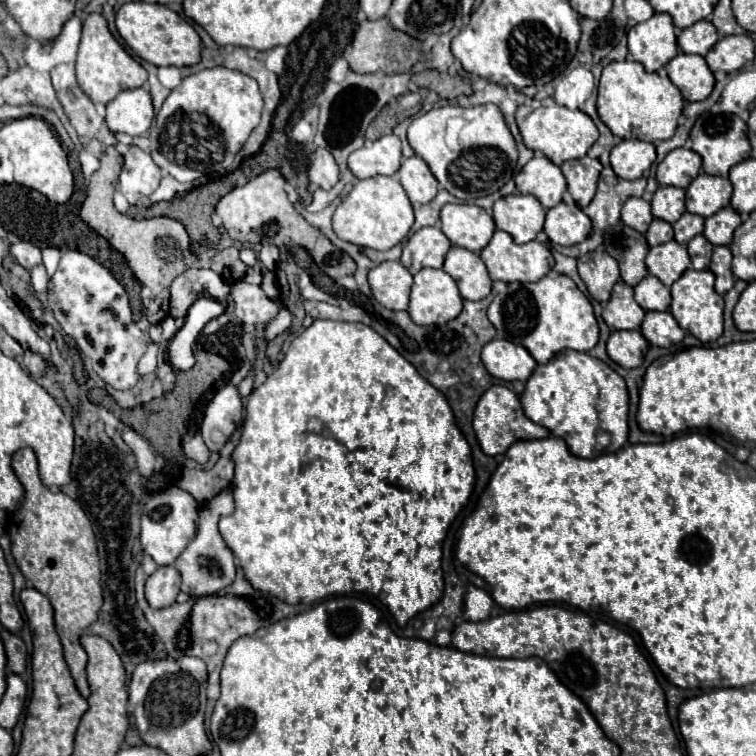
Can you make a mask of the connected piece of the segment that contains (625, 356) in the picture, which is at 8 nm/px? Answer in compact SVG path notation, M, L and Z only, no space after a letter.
M612 331L606 347L612 361L632 369L640 367L648 341L640 331Z

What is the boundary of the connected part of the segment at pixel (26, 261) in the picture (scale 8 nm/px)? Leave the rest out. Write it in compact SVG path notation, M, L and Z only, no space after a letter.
M16 241L10 245L10 255L24 267L24 269L32 269L34 265L42 263L40 257L40 249L36 245L32 245L30 241Z

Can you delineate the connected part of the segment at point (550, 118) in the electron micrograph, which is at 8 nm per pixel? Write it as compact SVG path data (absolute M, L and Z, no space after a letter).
M546 97L542 101L538 101L538 99L526 101L516 111L516 123L518 123L520 135L524 139L524 145L532 151L546 155L556 165L562 165L564 161L570 161L570 159L584 157L586 151L598 139L598 129L586 113L582 113L578 109L572 111L568 107L562 107L562 105L554 103L552 97Z

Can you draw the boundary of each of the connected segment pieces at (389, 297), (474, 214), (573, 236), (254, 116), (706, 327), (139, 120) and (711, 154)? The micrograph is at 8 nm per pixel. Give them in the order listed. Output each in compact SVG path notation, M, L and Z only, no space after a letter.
M386 261L368 273L372 295L392 311L404 311L410 303L412 275L400 261Z
M470 203L444 205L440 221L444 235L452 241L452 245L474 253L480 253L496 231L492 215L488 215L482 207Z
M560 203L546 213L546 223L544 231L554 245L576 245L582 243L592 229L590 217L578 207L578 205L568 205Z
M212 67L184 77L182 83L172 89L168 99L164 101L162 109L156 115L156 127L152 127L150 131L150 153L154 163L178 181L194 181L210 173L228 173L234 155L242 149L254 127L260 123L262 105L264 101L258 83L248 75L242 75L240 71Z
M686 269L682 277L670 287L672 291L672 305L670 313L678 321L678 325L686 331L690 331L694 337L698 337L702 343L716 341L722 335L722 311L724 311L724 299L714 289L714 273L704 269Z
M144 87L120 91L106 105L106 125L110 131L128 135L142 135L148 131L154 119L154 107L150 91Z
M702 113L698 115L692 131L690 141L692 149L702 157L704 173L708 175L720 175L728 177L730 167L750 157L750 141L748 141L748 127L738 115L726 115L726 113Z

